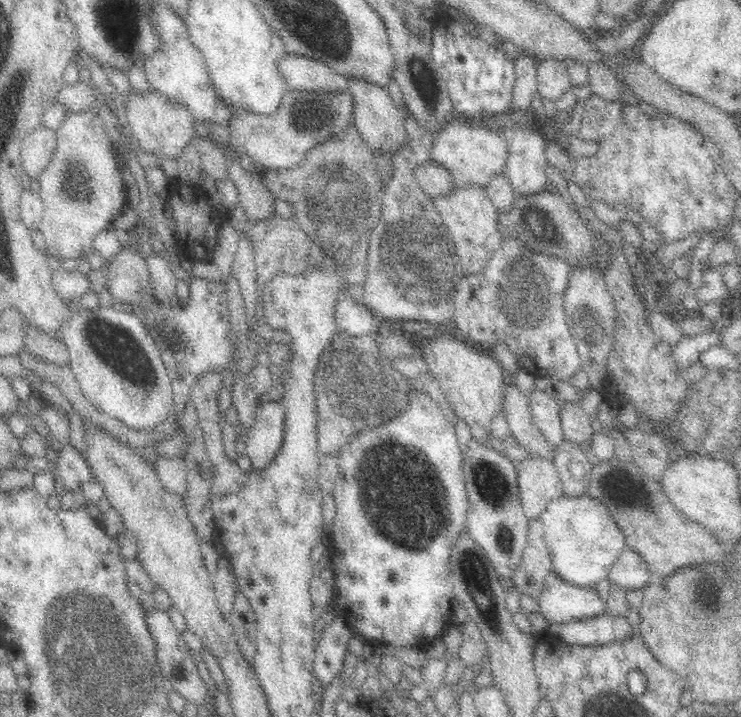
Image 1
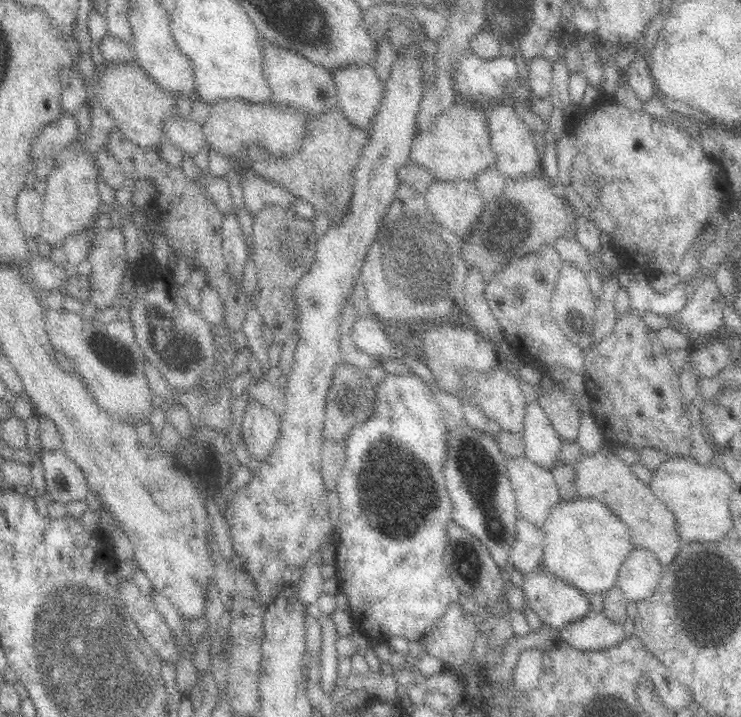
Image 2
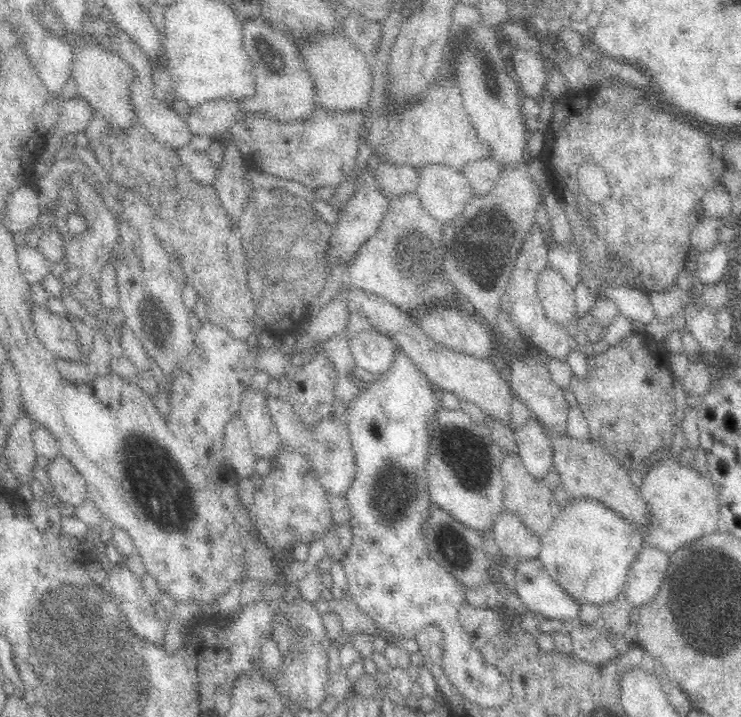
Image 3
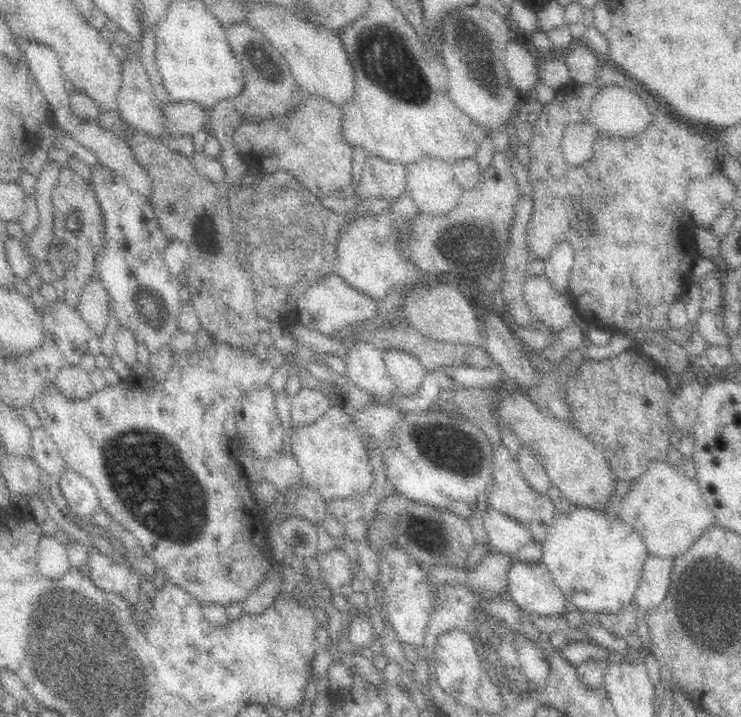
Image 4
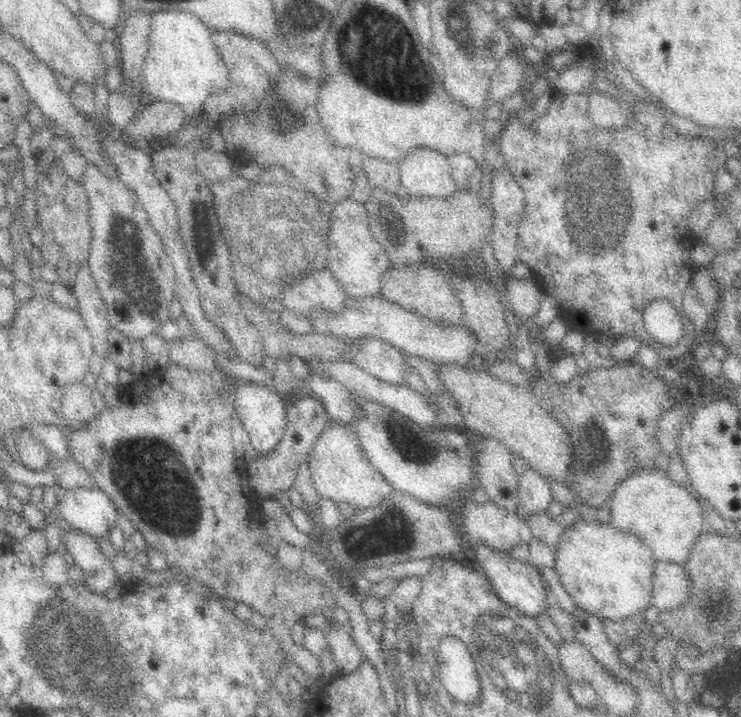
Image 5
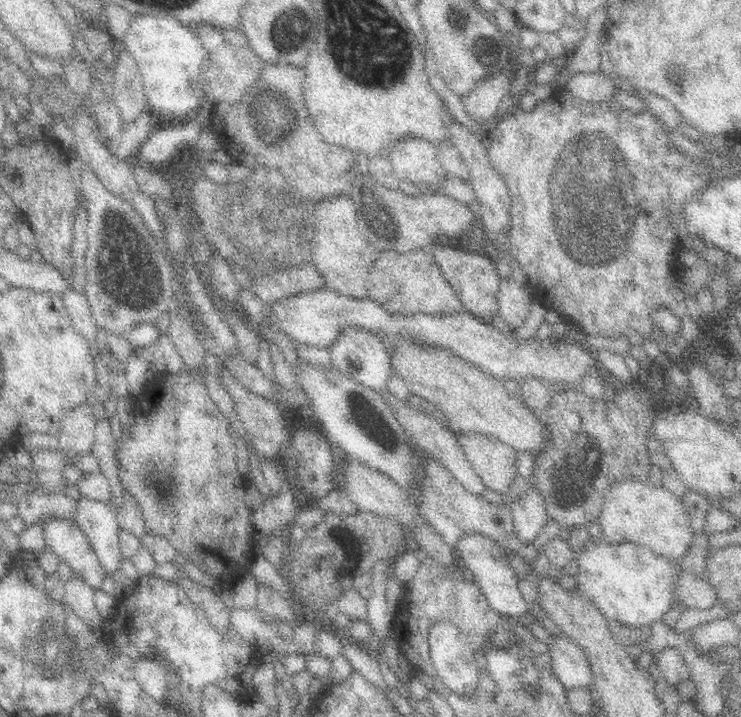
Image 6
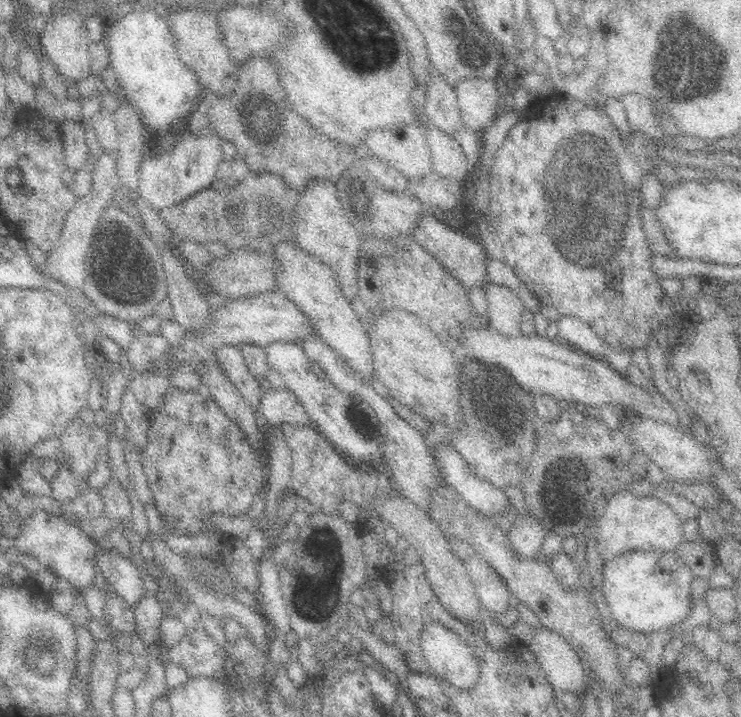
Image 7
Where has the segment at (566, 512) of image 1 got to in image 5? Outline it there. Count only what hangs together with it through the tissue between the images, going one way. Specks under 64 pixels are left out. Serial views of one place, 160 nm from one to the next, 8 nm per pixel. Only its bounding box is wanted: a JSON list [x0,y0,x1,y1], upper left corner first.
[555,519,654,621]

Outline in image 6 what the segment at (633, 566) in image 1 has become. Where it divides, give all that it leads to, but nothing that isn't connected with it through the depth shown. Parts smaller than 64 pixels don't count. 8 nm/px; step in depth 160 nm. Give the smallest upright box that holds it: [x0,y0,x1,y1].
[674,571,718,610]

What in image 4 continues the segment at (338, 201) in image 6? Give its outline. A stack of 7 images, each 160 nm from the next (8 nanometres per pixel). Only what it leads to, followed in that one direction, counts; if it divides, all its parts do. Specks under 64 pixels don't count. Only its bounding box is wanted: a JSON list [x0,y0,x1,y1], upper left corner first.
[334,192,426,301]

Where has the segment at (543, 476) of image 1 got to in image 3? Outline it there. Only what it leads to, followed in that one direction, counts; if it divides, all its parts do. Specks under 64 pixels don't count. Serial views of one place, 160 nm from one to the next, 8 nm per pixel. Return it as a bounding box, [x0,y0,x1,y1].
[499,453,562,538]

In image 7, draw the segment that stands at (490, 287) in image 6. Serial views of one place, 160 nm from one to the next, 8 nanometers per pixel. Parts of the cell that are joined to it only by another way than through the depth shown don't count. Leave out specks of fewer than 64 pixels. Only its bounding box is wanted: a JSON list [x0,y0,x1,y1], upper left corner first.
[414,214,486,290]

